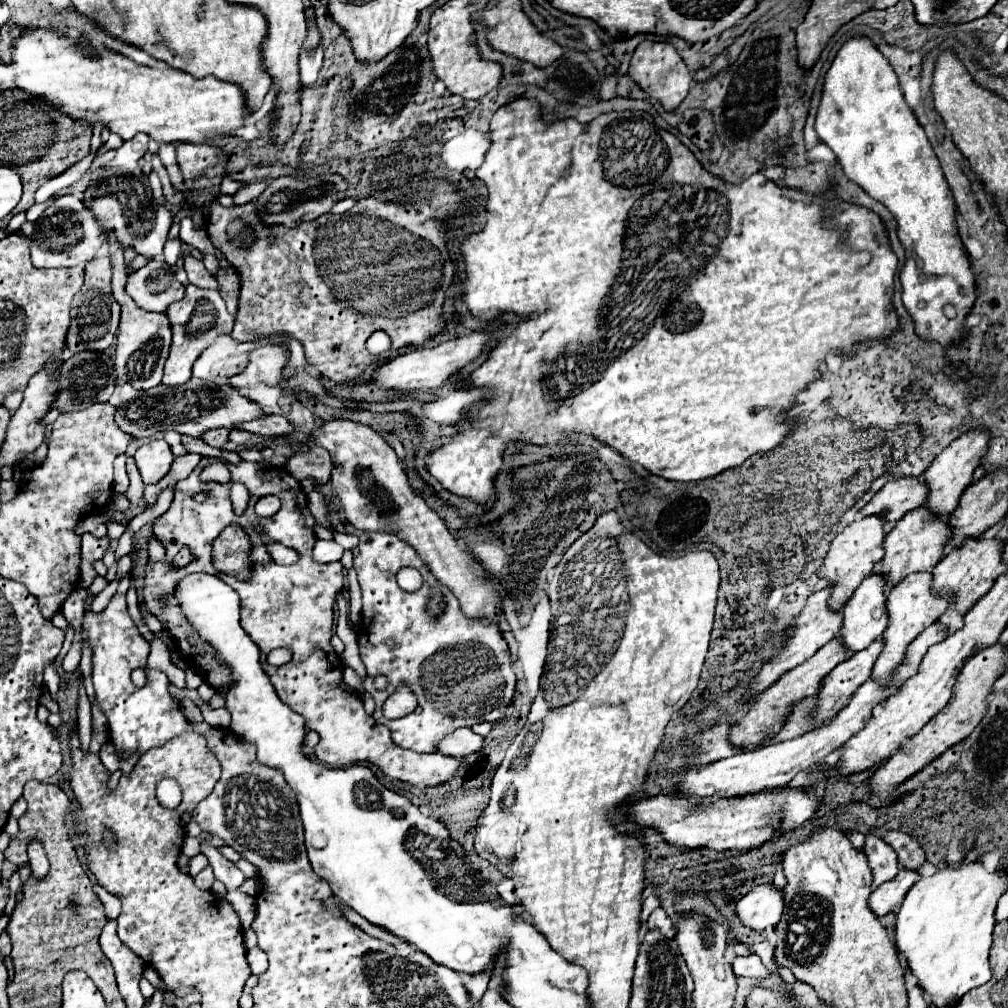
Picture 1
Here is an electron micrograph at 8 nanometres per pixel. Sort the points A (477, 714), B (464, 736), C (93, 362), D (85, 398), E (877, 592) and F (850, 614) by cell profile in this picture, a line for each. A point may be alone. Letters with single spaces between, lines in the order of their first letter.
A
B
C D
E F

